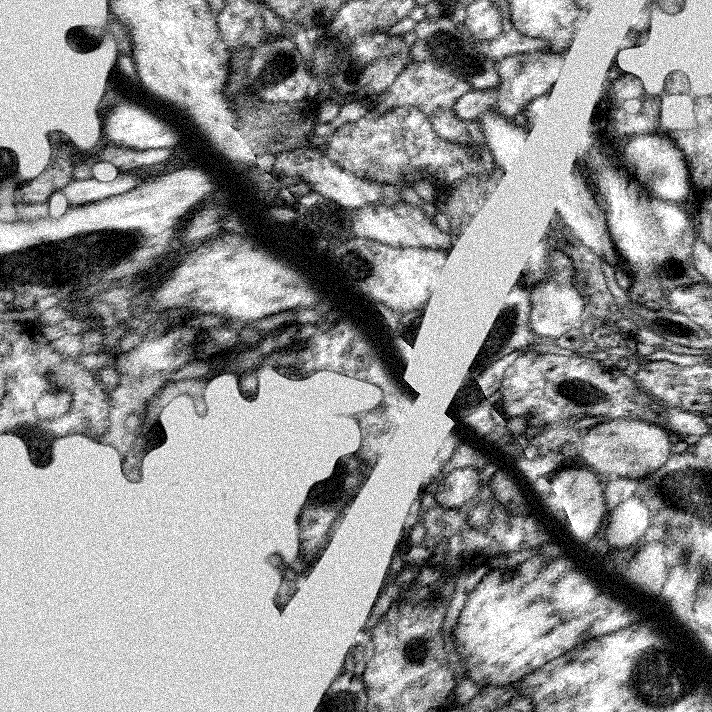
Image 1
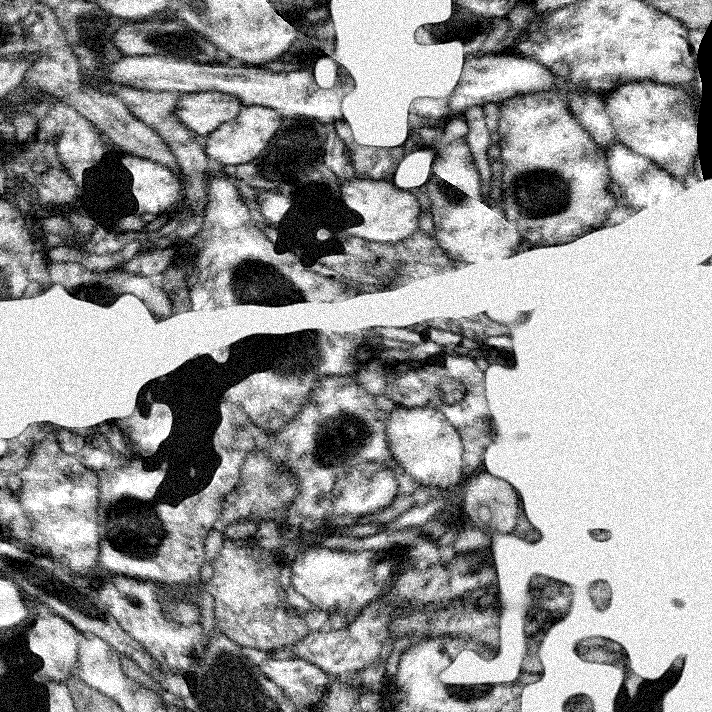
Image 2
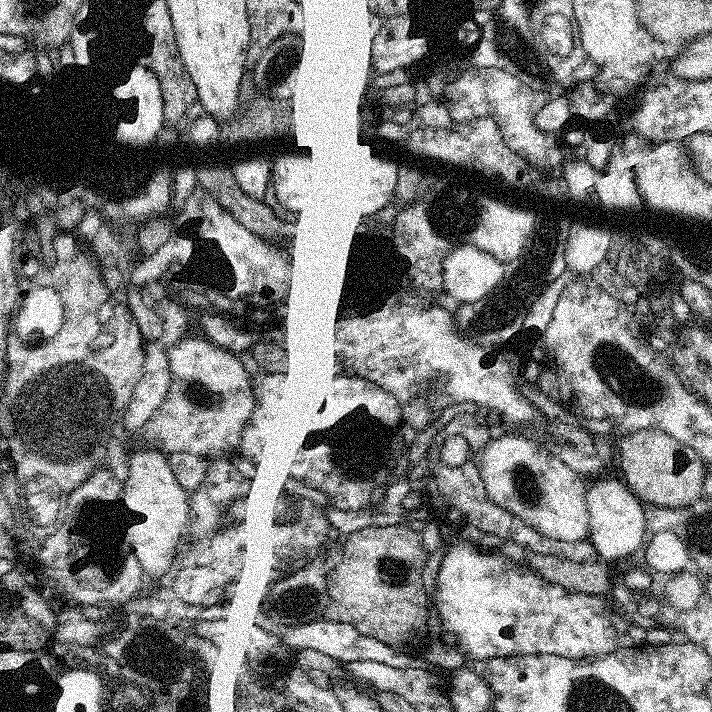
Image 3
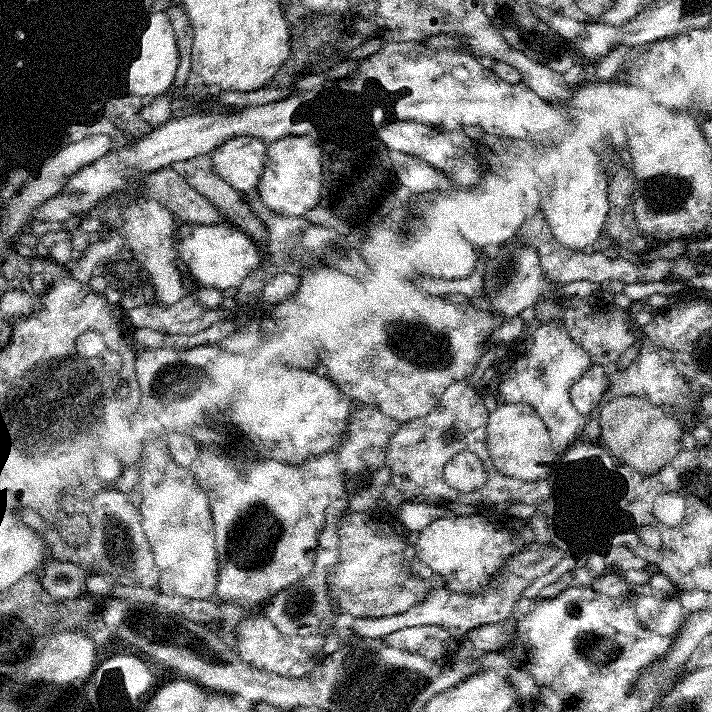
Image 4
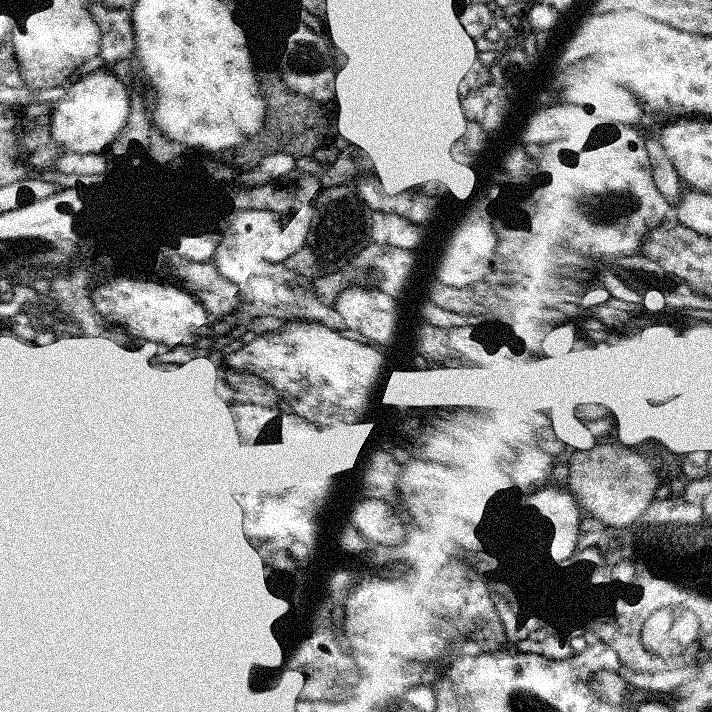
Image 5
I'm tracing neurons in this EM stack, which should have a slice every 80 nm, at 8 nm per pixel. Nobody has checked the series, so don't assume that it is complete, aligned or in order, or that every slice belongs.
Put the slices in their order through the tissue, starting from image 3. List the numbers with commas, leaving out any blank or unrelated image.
3, 1, 5, 4, 2

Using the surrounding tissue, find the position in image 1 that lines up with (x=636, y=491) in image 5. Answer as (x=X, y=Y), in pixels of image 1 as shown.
(x=656, y=450)

